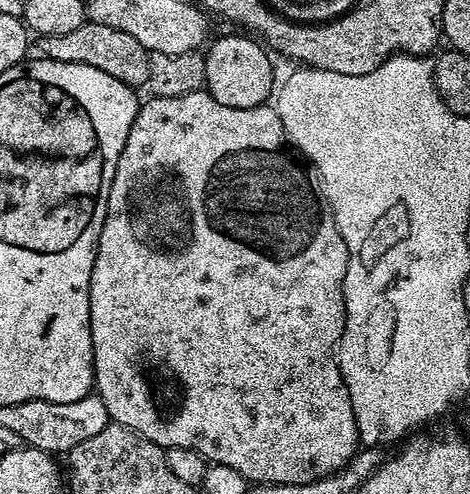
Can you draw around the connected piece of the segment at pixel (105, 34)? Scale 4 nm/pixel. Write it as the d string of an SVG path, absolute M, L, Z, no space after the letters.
M85 23L68 34L56 34L55 36L39 36L36 40L43 57L56 62L76 62L96 66L98 70L104 70L106 74L112 74L114 78L120 78L120 82L131 86L146 84L148 78L148 62L150 53L132 34L124 34L124 30L116 30L116 26L100 26L99 24Z

